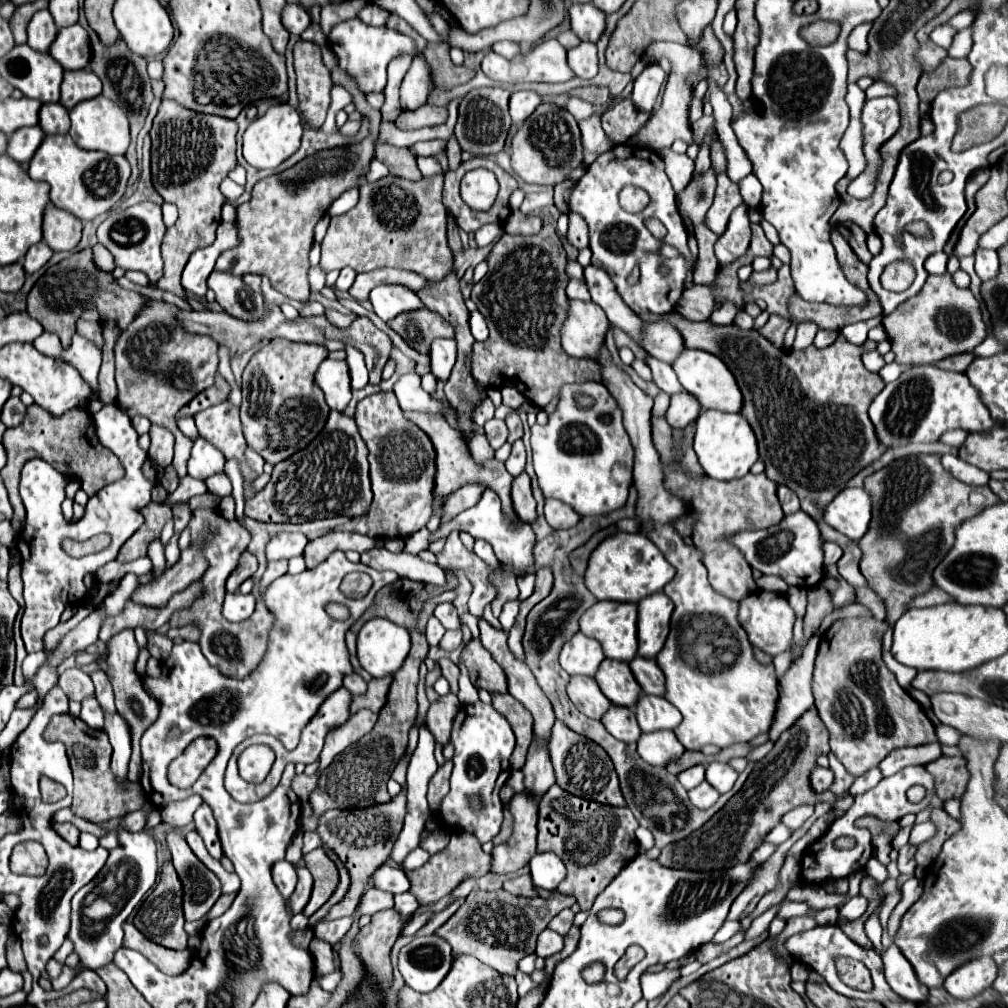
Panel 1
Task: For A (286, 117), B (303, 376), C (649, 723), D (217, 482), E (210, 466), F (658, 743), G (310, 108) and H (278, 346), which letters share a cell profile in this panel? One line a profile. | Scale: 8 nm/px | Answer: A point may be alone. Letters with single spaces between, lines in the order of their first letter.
A
B H
C
D
E
F
G

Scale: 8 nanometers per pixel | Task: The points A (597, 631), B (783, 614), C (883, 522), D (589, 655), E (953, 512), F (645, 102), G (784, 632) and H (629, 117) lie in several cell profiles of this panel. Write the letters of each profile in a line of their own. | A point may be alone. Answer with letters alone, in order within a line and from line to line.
A
B G
C E
D
F
H

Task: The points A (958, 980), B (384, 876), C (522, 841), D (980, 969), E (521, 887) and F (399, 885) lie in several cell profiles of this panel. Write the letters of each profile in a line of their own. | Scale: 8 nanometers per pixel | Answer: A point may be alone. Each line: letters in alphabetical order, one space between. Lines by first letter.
A D
B F
C
E

